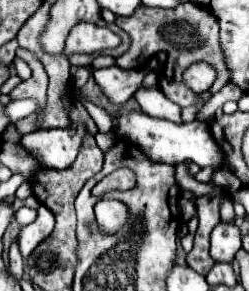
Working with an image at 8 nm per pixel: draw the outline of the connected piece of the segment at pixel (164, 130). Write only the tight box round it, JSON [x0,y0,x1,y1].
[117,112,225,170]

